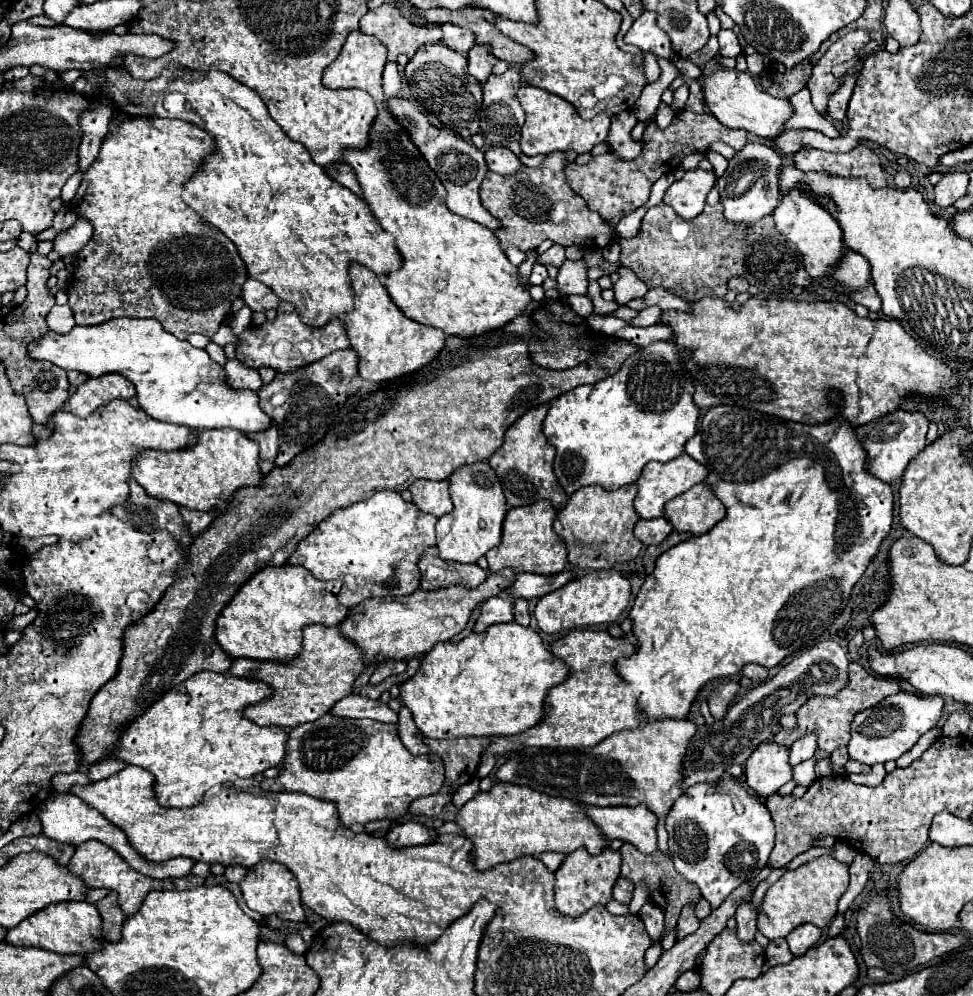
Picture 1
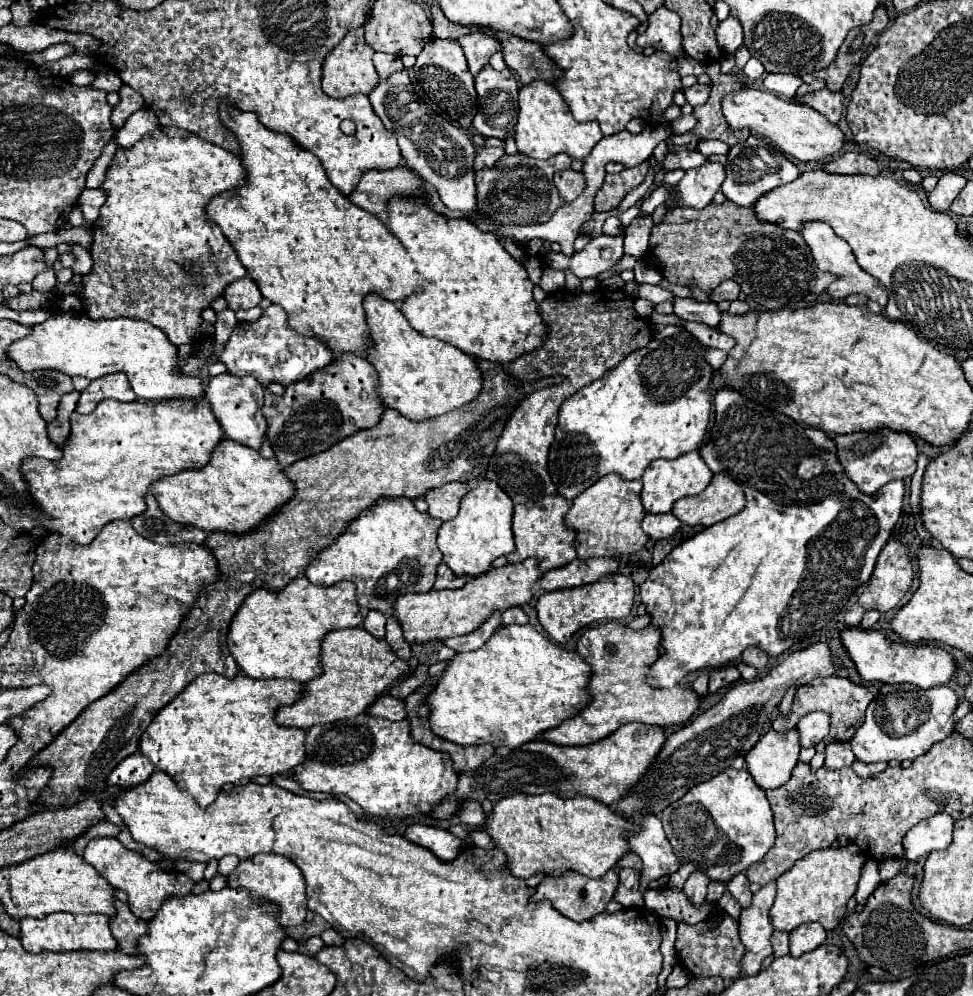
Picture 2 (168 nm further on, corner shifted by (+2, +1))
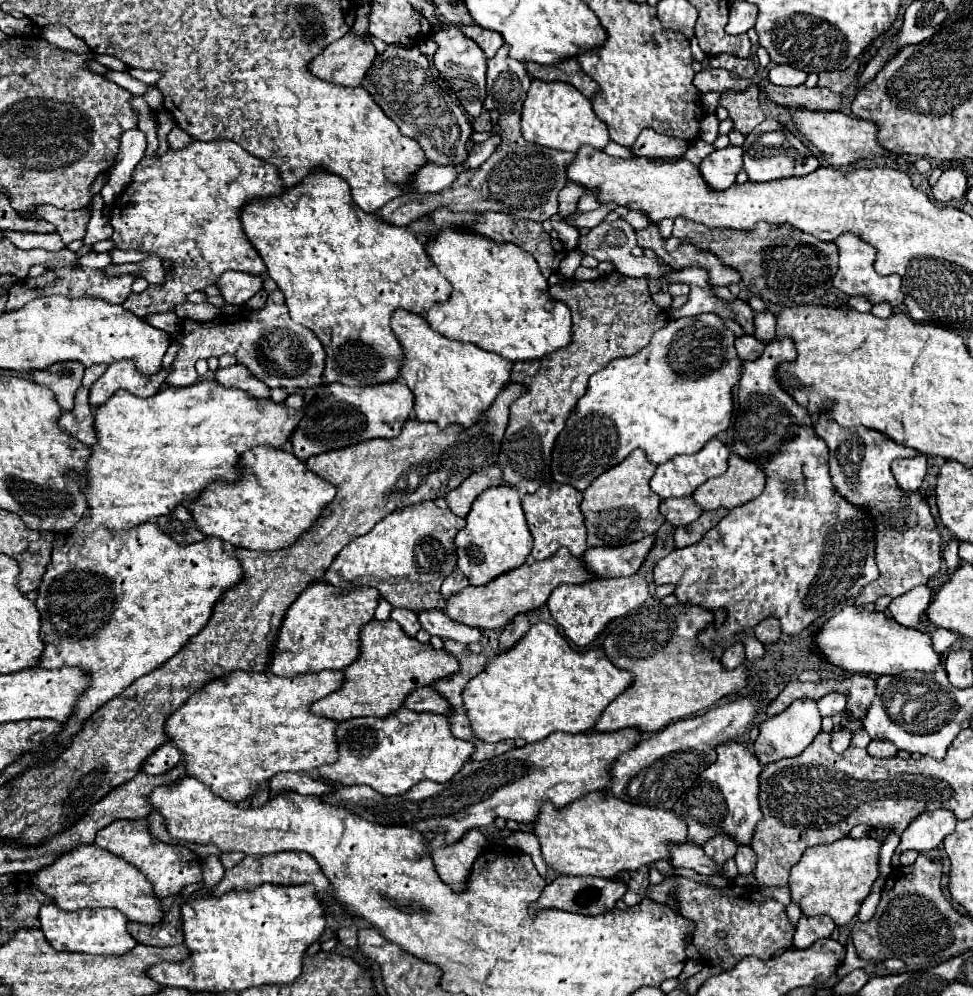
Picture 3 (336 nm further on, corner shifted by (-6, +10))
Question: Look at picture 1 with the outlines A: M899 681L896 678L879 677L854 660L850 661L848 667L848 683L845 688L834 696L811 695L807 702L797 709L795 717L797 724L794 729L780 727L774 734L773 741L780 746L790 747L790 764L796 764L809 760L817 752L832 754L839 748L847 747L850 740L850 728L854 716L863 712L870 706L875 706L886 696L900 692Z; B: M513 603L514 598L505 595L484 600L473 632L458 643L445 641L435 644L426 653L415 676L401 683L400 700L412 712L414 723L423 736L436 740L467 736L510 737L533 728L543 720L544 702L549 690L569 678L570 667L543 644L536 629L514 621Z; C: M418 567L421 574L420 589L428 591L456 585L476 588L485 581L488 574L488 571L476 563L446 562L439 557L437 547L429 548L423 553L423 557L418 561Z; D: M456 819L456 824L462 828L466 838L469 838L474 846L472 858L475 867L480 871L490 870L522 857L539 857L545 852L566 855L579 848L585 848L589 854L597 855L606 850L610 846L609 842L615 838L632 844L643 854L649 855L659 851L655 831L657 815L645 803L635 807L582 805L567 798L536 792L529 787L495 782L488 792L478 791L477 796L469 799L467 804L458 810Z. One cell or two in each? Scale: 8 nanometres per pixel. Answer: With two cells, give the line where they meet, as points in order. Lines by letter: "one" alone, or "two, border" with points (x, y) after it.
A: two, border (789, 746), (801, 735), (811, 731), (817, 737), (817, 748), (819, 751)
B: two, border (513, 621), (493, 623), (483, 631), (473, 632)
C: one
D: two, border (582, 805), (581, 807), (586, 815), (609, 841)

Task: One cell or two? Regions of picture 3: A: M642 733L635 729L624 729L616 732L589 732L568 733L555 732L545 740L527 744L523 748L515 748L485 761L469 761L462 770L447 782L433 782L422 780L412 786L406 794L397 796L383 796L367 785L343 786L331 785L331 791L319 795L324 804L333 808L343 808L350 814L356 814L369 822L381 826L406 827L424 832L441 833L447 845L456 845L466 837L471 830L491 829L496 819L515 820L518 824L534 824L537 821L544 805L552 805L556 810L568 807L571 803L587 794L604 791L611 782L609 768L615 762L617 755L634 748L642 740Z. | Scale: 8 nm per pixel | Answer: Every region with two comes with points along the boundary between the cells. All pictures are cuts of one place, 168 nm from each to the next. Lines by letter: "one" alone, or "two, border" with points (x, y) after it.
A: one

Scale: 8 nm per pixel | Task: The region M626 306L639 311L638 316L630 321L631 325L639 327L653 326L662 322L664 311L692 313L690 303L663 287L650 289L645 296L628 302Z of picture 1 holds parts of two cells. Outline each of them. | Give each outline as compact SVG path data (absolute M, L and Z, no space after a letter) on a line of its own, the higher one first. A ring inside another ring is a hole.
M663 287L650 289L645 296L628 302L626 306L633 308L636 311L644 310L644 308L650 306L658 306L658 308L661 308L663 311L676 310L692 313L690 303L683 300L683 298L676 296L676 294L672 294L669 290L665 290Z
M650 306L640 310L638 316L630 321L631 325L639 327L653 326L662 322L663 310L658 306Z

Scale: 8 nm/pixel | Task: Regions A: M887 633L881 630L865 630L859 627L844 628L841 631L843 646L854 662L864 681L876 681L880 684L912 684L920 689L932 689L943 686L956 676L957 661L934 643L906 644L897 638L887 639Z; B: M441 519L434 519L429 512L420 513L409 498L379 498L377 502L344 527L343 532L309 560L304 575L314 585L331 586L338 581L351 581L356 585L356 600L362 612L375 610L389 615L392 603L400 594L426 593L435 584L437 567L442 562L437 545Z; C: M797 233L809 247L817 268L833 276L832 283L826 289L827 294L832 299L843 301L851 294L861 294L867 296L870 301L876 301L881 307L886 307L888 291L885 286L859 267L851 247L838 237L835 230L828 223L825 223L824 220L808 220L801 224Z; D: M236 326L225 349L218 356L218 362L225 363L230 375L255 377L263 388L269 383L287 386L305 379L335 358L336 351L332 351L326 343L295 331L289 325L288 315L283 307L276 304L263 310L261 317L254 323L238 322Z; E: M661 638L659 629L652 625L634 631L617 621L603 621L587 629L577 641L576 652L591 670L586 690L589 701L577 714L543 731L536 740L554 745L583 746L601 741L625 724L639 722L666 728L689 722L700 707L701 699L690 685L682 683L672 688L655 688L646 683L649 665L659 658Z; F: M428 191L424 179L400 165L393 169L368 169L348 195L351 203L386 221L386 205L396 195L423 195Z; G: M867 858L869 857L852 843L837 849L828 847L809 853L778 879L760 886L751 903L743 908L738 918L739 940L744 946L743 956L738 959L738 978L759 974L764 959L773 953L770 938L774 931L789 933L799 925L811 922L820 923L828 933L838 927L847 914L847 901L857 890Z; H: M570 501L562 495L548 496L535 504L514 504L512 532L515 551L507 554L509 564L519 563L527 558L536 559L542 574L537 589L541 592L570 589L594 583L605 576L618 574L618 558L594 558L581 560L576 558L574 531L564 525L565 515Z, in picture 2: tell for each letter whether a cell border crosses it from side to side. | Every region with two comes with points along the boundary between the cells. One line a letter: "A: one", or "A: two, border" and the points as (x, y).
A: one
B: one
C: one
D: one
E: one
F: one
G: two, border (775, 881), (775, 896), (768, 910), (769, 922), (774, 930)
H: two, border (576, 558), (563, 566), (551, 568), (542, 573)

